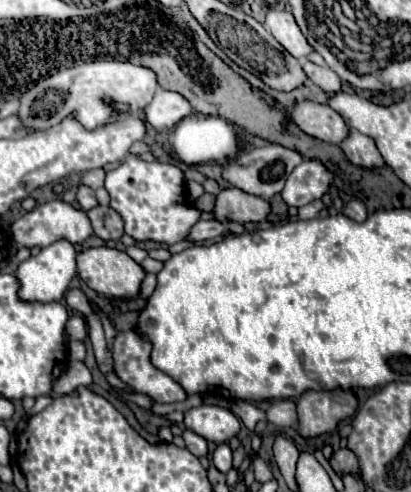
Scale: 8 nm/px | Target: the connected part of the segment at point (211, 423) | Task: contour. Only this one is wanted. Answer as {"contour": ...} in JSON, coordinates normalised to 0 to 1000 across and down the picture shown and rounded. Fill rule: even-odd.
{"contour":[[[491,823],[453,835],[448,860],[462,876],[521,900],[550,900],[555,892],[584,880],[579,848],[555,831],[535,831],[516,823]]]}

